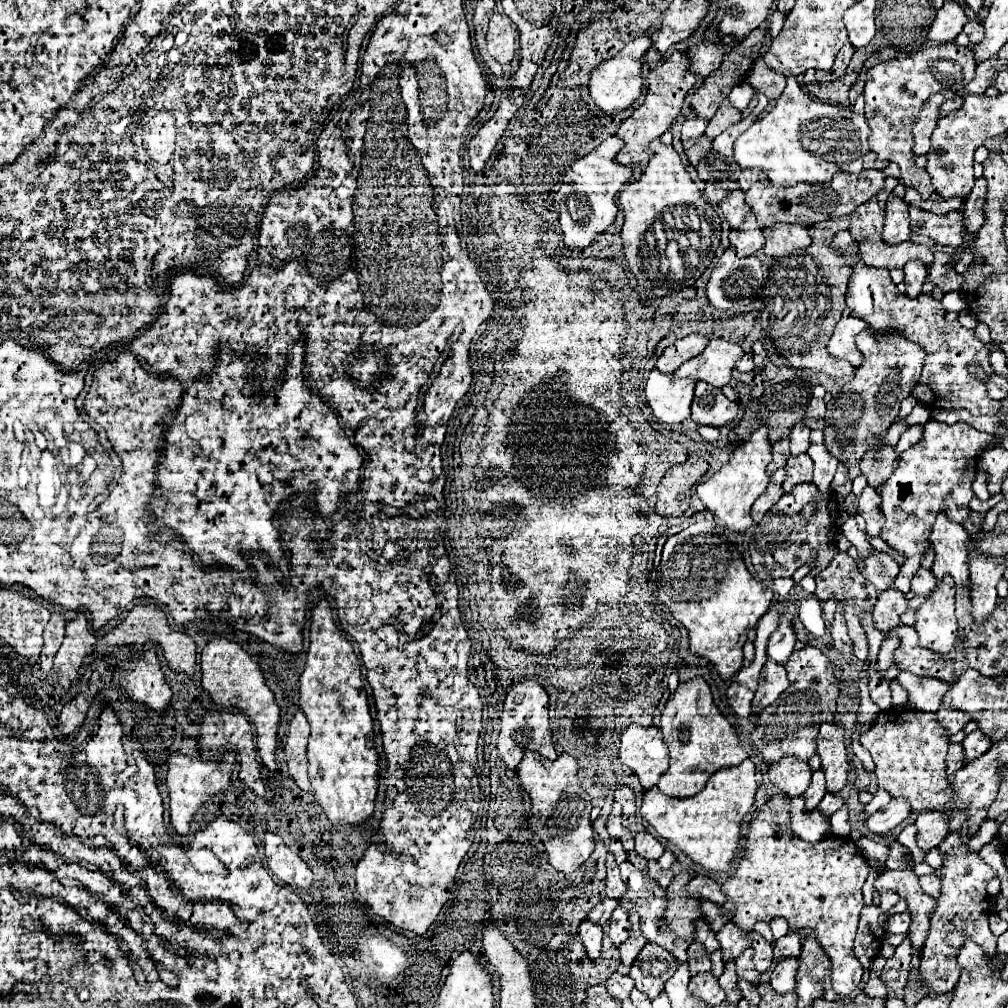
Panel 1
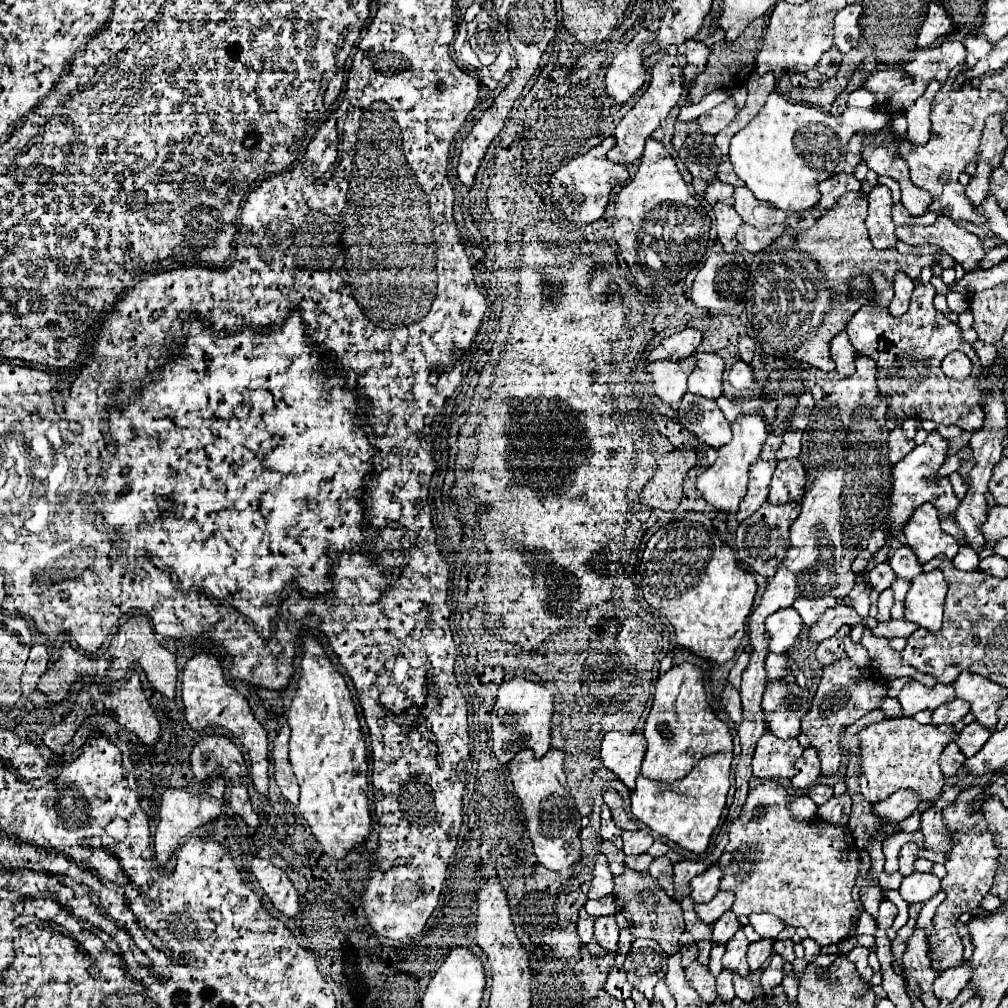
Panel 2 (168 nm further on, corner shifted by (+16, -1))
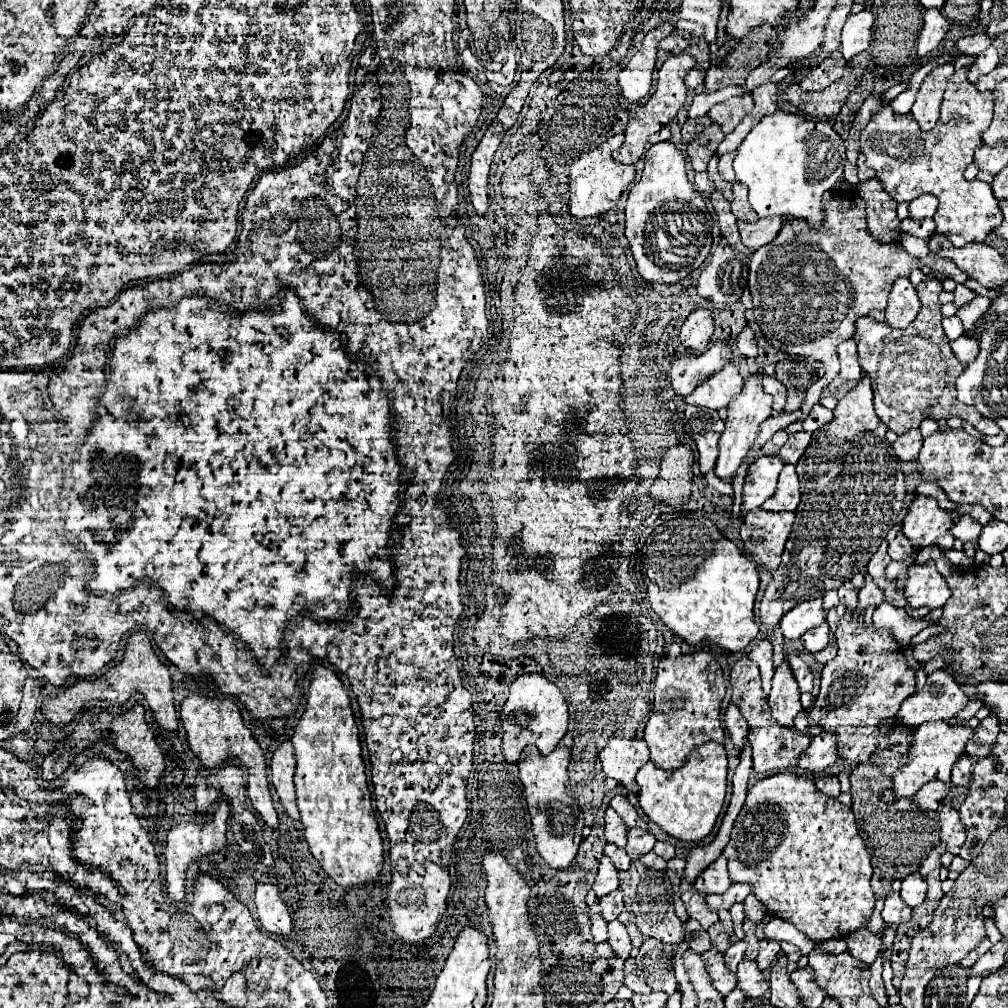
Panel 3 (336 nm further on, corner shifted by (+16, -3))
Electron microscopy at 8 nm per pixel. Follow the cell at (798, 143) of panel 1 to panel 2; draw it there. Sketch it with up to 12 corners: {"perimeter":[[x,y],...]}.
{"perimeter":[[772,92],[730,142],[756,200],[800,212],[882,110],[832,116]]}

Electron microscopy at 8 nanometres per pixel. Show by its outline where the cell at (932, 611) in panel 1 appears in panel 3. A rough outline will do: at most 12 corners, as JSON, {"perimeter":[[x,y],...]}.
{"perimeter":[[934,562],[908,568],[912,608],[942,608],[950,598]]}

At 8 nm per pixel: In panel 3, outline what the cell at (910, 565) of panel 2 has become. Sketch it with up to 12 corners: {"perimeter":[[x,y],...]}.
{"perimeter":[[902,532],[888,544],[892,560],[906,560],[914,546]]}

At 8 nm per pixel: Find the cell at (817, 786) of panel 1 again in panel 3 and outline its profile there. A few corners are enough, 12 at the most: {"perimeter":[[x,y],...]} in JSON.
{"perimeter":[[818,734],[798,758],[798,772],[820,774],[838,760],[836,736]]}

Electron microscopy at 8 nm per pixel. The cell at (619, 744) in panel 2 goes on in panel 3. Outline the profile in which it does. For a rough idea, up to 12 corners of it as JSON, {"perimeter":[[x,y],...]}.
{"perimeter":[[612,738],[602,748],[602,768],[630,792],[648,762],[644,740]]}

